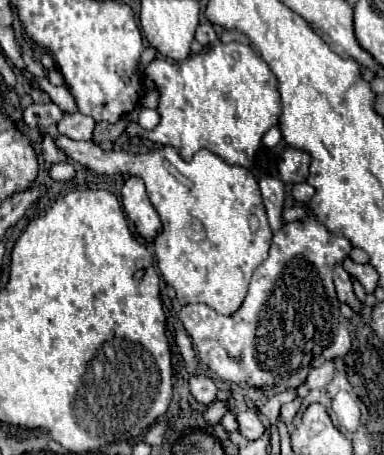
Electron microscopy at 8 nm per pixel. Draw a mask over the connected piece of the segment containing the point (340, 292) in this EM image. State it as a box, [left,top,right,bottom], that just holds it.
[333,264,359,310]

